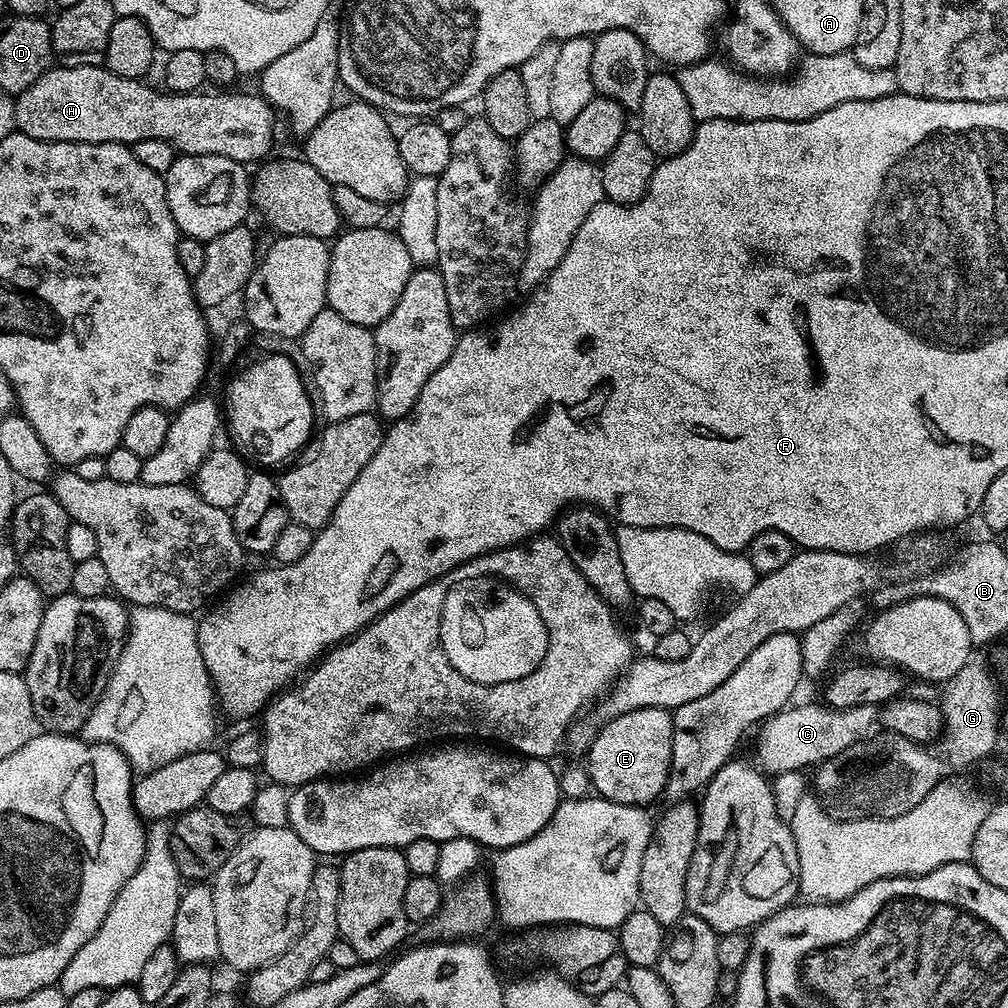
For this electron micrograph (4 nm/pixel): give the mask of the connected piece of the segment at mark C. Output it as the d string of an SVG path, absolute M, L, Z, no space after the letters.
M798 704L777 712L758 730L759 767L768 774L784 774L810 766L815 767L837 756L854 744L864 743L882 730L879 707L863 704L852 708L830 708L825 704Z

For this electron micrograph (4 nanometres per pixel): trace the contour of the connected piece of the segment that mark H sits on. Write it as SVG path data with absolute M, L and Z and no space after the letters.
M99 64L94 66L53 66L27 90L15 97L16 128L30 138L74 142L75 144L137 144L142 138L158 138L170 142L177 153L186 156L225 156L245 166L251 160L260 162L269 155L276 136L277 109L263 96L236 90L201 90L173 94L154 89L144 80L131 80L114 74Z

